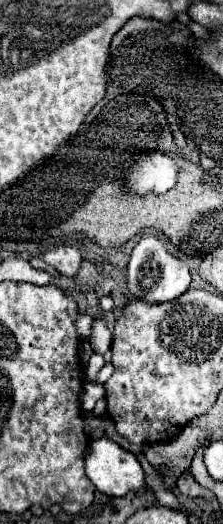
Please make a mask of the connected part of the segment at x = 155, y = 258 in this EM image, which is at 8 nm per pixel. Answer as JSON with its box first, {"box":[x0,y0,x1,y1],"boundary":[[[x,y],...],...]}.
{"box":[126,234,190,304],"boundary":[[[144,234],[142,240],[134,246],[130,254],[130,262],[126,268],[126,284],[128,284],[130,294],[134,294],[134,298],[144,300],[148,304],[160,304],[160,302],[176,300],[178,296],[182,296],[188,290],[190,272],[182,260],[178,260],[176,256],[172,256],[166,250],[162,240],[150,234]]]}

